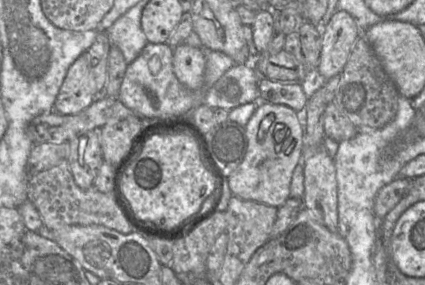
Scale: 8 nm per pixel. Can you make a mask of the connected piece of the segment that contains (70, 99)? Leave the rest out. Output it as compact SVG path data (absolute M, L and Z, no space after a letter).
M85 52L68 69L53 110L62 115L77 114L91 105L97 92L88 55Z

